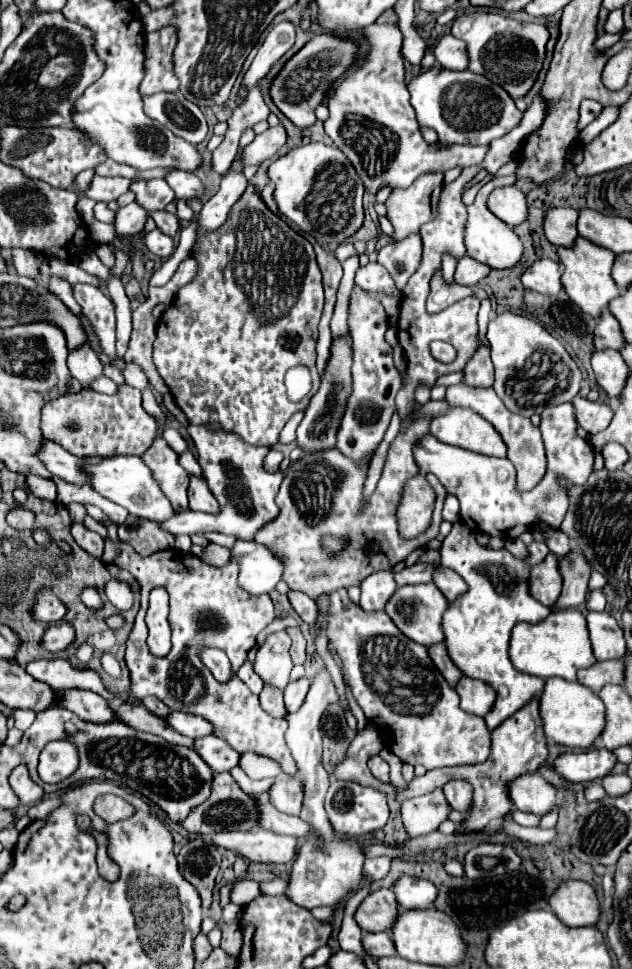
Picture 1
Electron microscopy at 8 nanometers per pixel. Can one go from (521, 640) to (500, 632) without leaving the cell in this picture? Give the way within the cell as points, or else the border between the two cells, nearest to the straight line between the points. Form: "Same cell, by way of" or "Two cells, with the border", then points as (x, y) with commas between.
Two cells, with the border (547, 680), (543, 677), (519, 672), (513, 666), (510, 659), (509, 644), (512, 631), (518, 623), (541, 623), (552, 612)

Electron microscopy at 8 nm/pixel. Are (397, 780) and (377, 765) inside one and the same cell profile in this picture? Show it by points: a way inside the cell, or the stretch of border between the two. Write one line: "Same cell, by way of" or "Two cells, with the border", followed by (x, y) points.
Two cells, with the border (379, 755), (389, 765), (391, 780), (390, 782)

